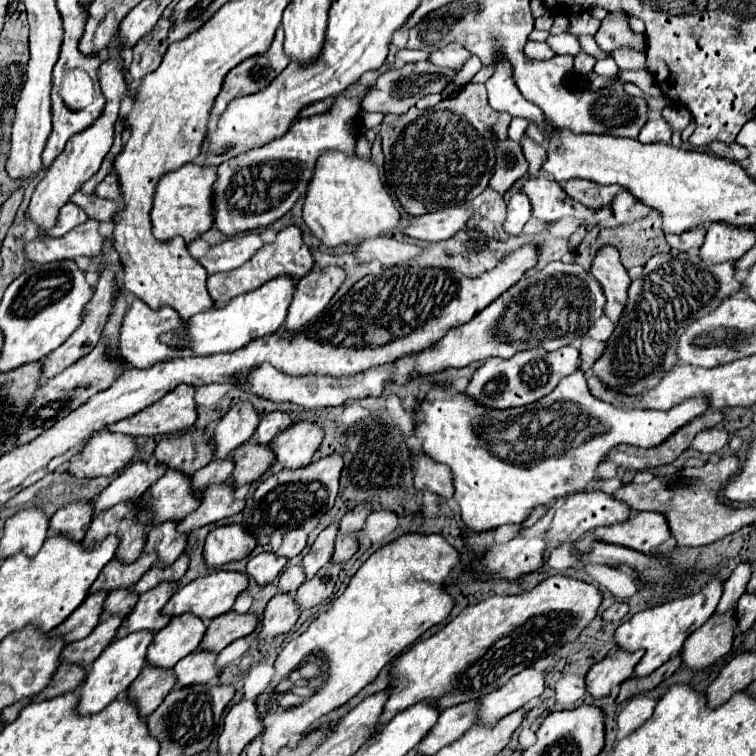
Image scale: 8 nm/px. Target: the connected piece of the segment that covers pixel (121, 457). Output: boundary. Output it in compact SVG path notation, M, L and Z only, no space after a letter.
M108 429L98 431L82 451L82 459L72 459L68 469L76 477L114 475L124 469L138 451L138 443L132 435L112 433Z

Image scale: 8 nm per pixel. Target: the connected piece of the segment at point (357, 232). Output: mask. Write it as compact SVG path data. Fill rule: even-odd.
M328 151L318 159L314 177L308 185L306 191L306 201L304 201L304 211L302 219L310 227L310 231L326 245L326 247L340 247L340 245L358 245L366 239L374 239L386 231L394 231L400 225L400 211L392 197L388 195L386 187L380 181L380 173L372 161L360 159L360 157L348 157L338 151Z

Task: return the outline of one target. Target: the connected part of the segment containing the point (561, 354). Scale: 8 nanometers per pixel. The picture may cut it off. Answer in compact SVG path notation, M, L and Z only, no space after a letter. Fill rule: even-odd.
M566 345L554 353L548 353L544 349L520 351L510 359L500 359L500 363L496 363L496 359L488 359L472 375L472 381L466 393L478 399L486 407L494 407L494 409L520 407L520 405L528 405L542 399L560 383L562 377L572 375L578 369L580 369L580 351L572 345Z

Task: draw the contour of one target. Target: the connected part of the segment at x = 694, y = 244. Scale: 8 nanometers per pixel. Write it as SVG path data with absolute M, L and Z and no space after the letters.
M694 227L694 231L686 231L682 235L666 235L666 241L670 247L678 251L694 251L700 249L704 243L704 227Z

